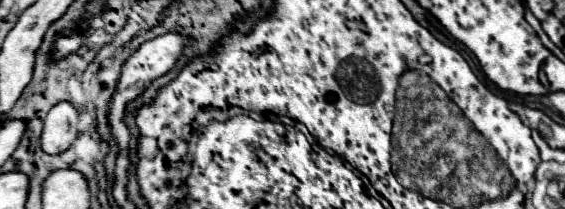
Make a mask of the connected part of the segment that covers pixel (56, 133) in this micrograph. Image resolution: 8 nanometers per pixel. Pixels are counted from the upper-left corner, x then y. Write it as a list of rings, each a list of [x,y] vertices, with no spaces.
[[[69,102],[53,106],[45,118],[41,146],[47,154],[65,152],[77,138],[77,108]]]

